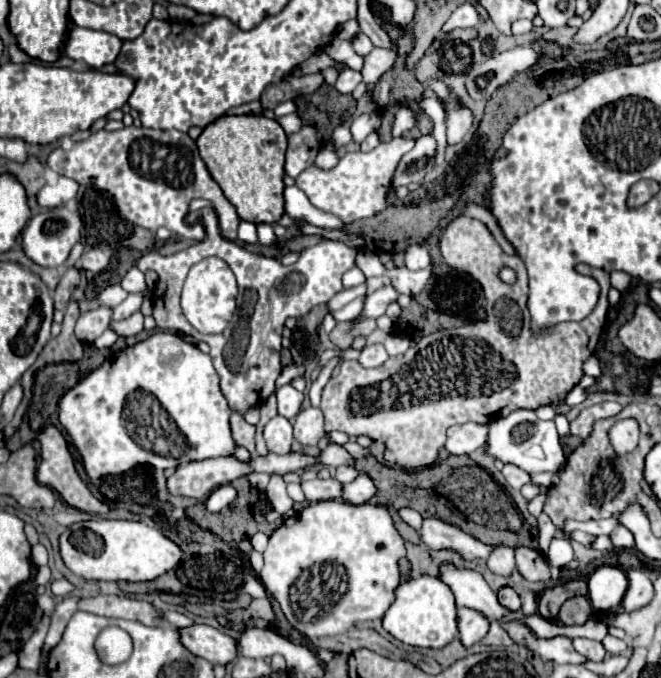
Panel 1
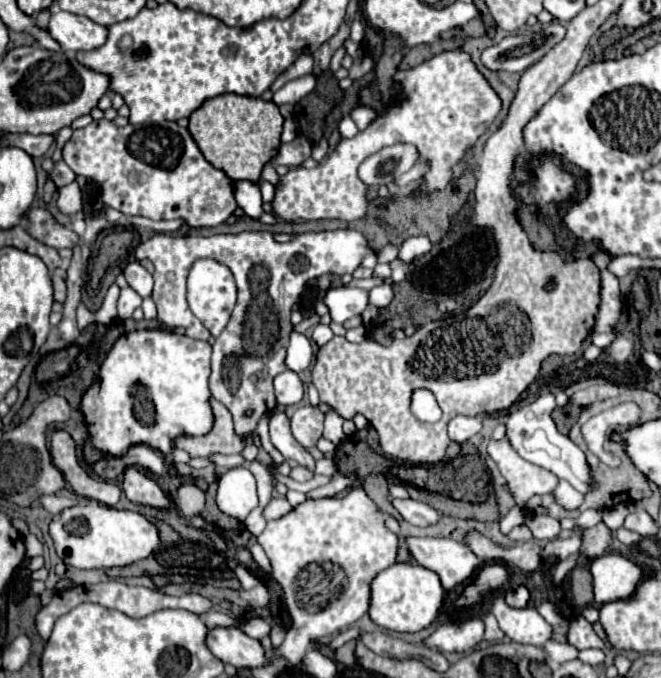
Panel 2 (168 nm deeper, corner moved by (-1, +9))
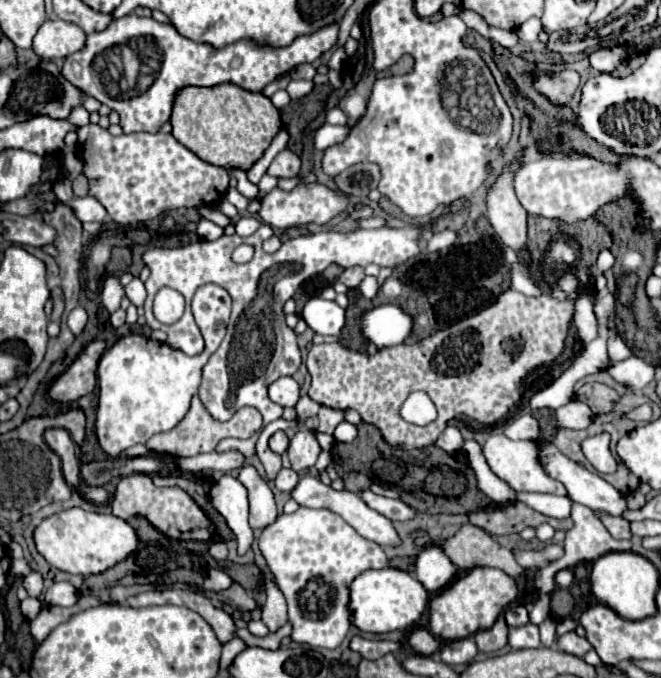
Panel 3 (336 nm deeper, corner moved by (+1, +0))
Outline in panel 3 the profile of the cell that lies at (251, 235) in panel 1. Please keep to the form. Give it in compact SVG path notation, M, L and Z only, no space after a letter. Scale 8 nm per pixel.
M200 218L197 226L197 235L205 240L213 241L224 234L224 229L205 218Z

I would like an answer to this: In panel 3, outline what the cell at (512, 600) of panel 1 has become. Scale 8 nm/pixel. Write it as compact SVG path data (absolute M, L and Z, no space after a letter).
M510 604L506 610L508 626L524 626L528 622L528 610L522 604Z

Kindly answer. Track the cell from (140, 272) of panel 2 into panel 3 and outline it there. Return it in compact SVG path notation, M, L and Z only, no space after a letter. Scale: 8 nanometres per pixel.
M134 278L126 288L126 296L130 298L130 302L134 306L142 306L144 300L146 300L146 288L144 288L144 282L140 278Z

